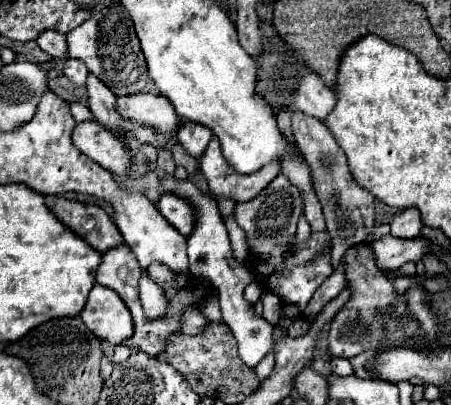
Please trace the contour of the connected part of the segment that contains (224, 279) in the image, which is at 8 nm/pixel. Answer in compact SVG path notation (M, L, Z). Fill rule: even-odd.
M163 176L161 178L161 186L167 192L175 192L175 194L187 198L195 206L197 224L195 224L193 234L187 238L187 254L189 254L191 274L205 276L217 288L219 306L221 306L221 312L223 312L223 322L231 328L231 332L233 332L233 336L237 340L239 358L249 368L255 368L263 360L263 356L267 356L273 350L273 338L271 338L273 326L265 318L255 316L251 304L247 304L247 300L243 298L245 286L251 284L251 274L233 258L233 252L231 252L231 246L229 246L227 228L225 228L225 224L221 220L219 210L217 210L217 202L211 196L203 194L201 190L197 190L193 186L193 182L189 182L189 180L179 182L173 176Z

